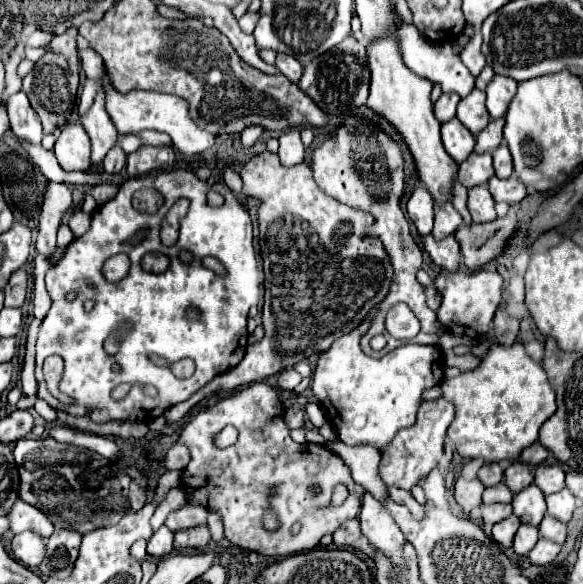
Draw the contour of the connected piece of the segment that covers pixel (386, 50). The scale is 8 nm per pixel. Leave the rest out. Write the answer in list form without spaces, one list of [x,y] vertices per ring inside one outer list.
[[[392,36],[376,40],[368,46],[368,64],[372,68],[372,80],[366,106],[378,116],[386,118],[394,126],[394,130],[404,138],[414,158],[418,178],[424,188],[432,194],[434,202],[448,202],[452,196],[452,184],[458,172],[458,164],[448,156],[440,140],[440,122],[436,120],[430,102],[432,82],[416,76],[402,64],[402,56],[398,56],[398,42]]]

